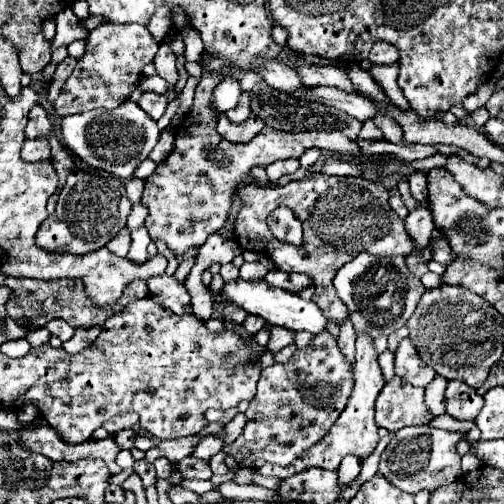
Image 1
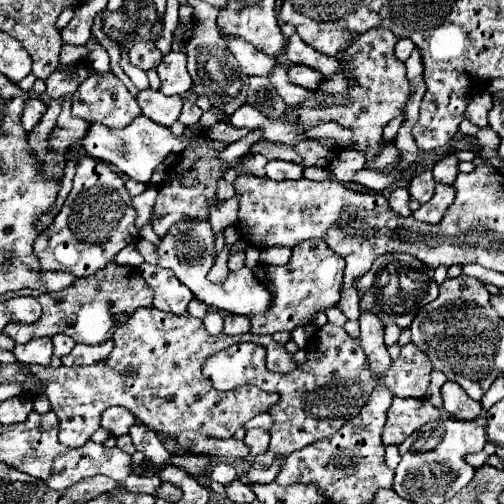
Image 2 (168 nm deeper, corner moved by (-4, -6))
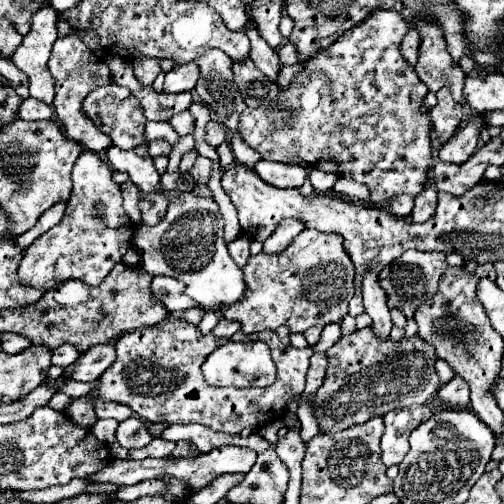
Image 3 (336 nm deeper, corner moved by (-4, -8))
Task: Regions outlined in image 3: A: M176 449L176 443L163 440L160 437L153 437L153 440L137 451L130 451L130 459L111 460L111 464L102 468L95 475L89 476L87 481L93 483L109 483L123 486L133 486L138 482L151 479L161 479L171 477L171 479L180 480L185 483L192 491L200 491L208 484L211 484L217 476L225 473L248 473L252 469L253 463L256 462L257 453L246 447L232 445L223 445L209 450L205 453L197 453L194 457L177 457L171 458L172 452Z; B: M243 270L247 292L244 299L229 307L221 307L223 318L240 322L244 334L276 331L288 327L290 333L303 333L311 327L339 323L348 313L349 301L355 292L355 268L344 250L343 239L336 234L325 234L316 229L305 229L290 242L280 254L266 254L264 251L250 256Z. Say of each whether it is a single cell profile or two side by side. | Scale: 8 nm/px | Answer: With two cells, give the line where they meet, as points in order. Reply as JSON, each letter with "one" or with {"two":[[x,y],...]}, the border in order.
{"A":{"two":[[170,457],[150,457],[130,459]]},"B":"one"}

